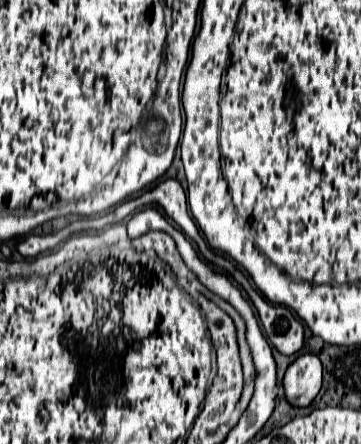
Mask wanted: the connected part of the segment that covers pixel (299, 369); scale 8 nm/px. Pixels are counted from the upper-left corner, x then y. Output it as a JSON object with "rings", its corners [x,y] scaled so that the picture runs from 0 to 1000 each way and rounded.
{"rings":[[[870,797],[820,806],[787,847],[792,896],[814,914],[853,914],[892,869],[892,815]]]}

